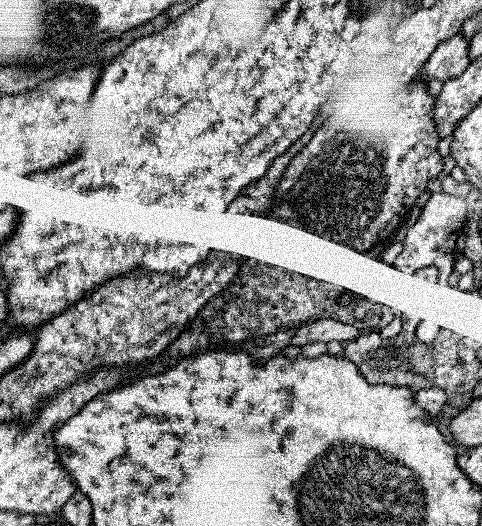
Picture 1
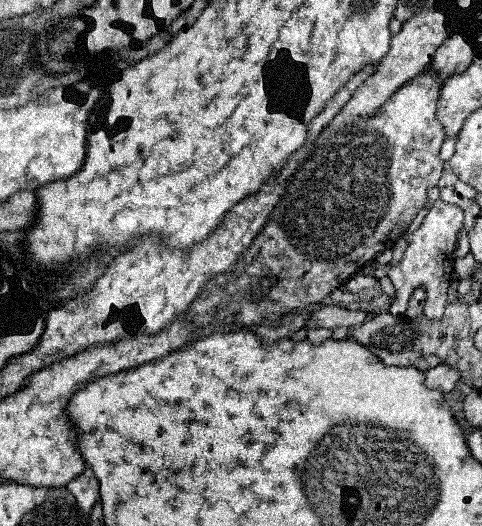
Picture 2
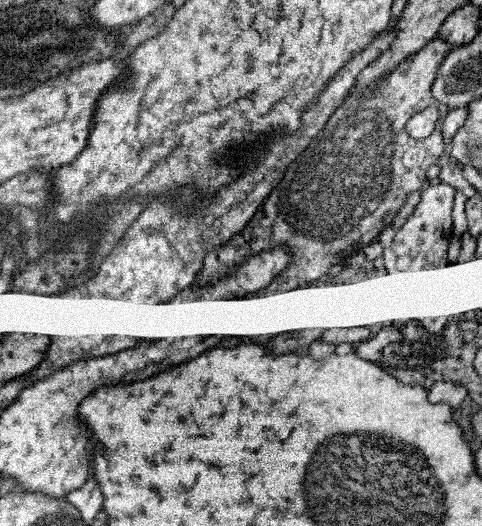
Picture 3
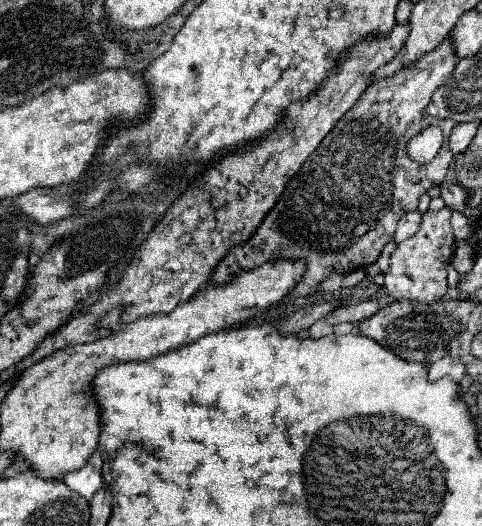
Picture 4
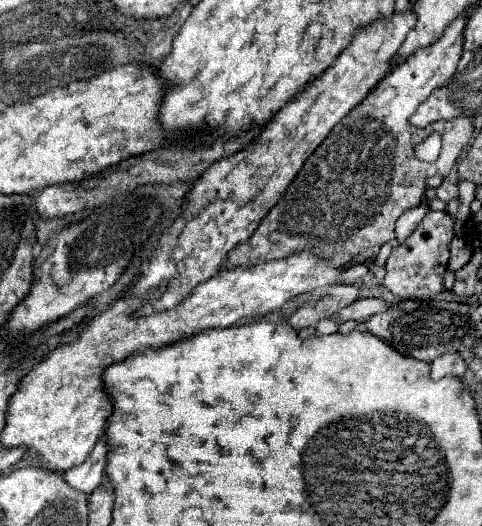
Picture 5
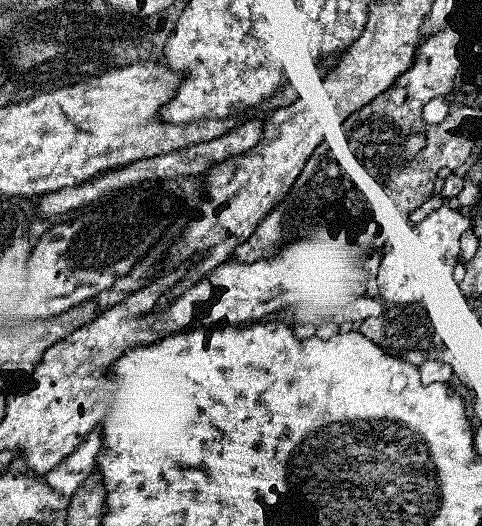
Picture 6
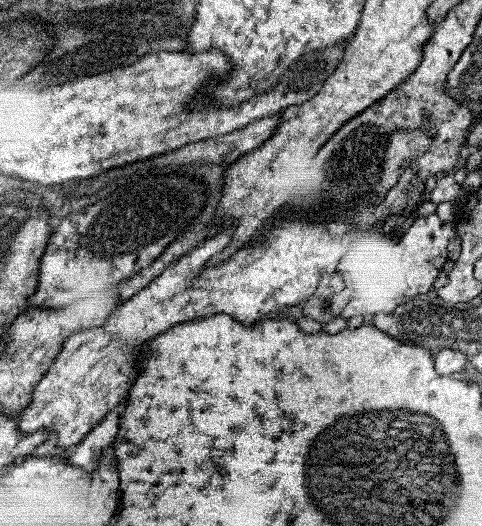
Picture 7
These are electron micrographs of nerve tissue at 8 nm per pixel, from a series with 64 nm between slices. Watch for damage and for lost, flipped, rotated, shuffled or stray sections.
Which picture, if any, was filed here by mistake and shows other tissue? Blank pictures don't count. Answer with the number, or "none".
none

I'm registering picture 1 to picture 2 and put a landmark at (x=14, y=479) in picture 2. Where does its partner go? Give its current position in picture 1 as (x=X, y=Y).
(x=7, y=500)

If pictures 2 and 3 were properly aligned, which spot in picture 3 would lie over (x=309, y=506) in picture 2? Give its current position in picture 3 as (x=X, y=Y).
(x=310, y=515)

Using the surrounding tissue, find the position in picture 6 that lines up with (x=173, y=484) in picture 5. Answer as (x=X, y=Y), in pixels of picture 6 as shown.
(x=170, y=486)

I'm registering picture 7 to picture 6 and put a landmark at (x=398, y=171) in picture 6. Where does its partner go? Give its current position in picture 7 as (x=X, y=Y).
(x=391, y=175)

